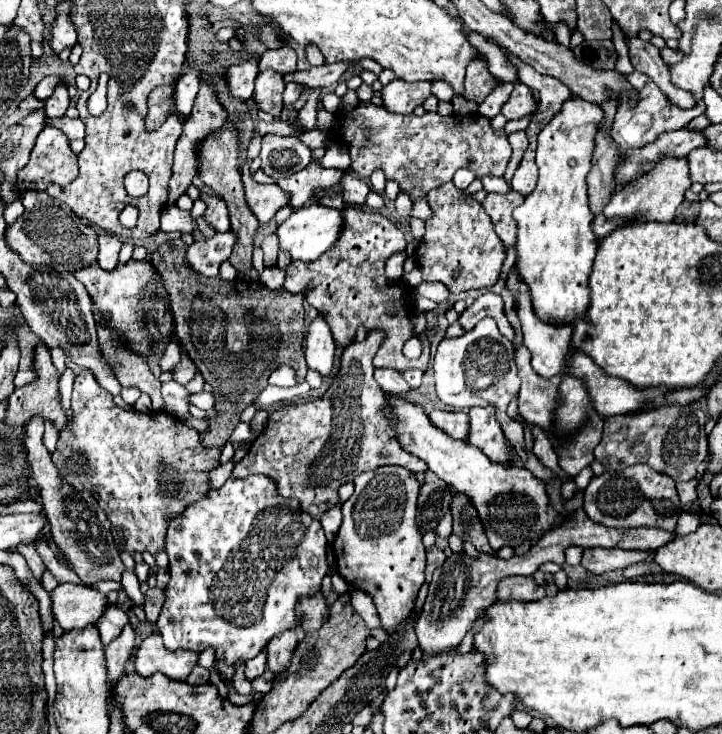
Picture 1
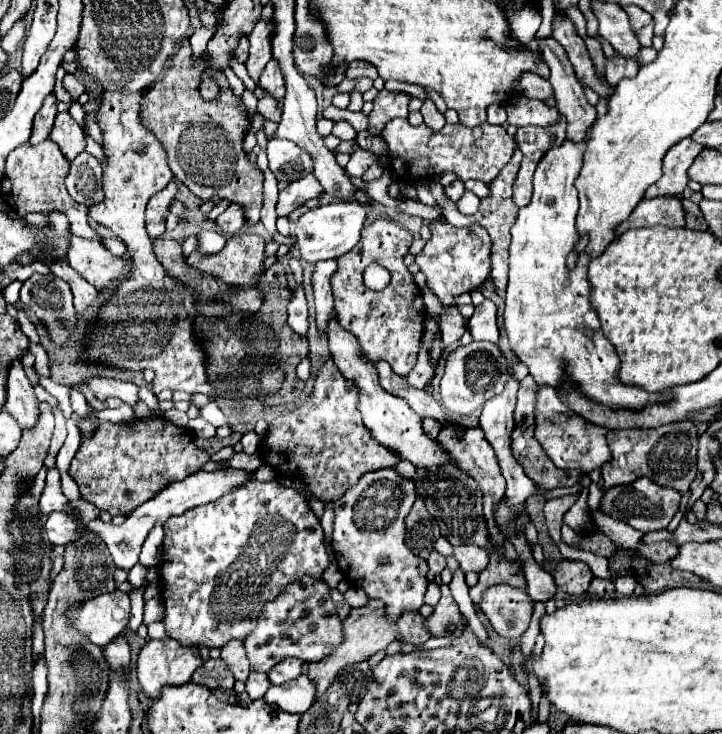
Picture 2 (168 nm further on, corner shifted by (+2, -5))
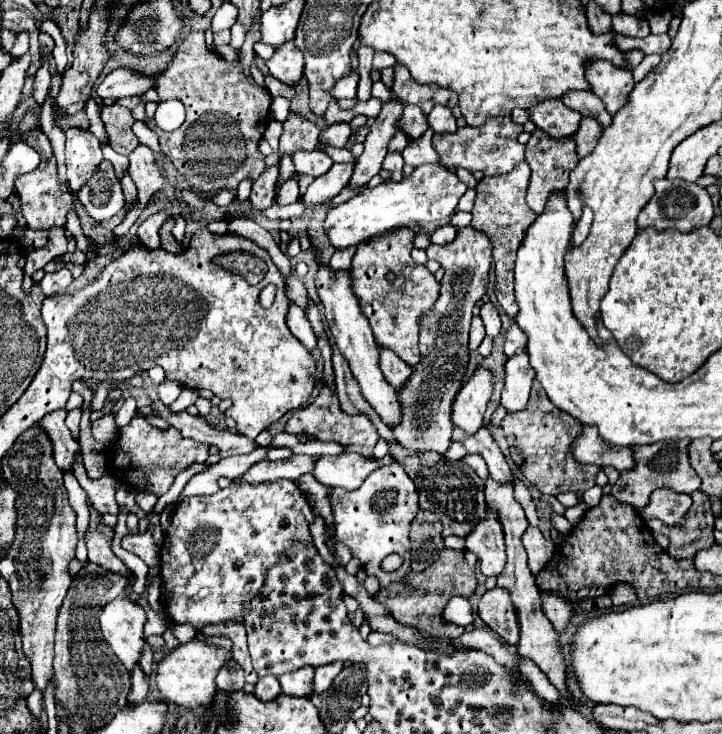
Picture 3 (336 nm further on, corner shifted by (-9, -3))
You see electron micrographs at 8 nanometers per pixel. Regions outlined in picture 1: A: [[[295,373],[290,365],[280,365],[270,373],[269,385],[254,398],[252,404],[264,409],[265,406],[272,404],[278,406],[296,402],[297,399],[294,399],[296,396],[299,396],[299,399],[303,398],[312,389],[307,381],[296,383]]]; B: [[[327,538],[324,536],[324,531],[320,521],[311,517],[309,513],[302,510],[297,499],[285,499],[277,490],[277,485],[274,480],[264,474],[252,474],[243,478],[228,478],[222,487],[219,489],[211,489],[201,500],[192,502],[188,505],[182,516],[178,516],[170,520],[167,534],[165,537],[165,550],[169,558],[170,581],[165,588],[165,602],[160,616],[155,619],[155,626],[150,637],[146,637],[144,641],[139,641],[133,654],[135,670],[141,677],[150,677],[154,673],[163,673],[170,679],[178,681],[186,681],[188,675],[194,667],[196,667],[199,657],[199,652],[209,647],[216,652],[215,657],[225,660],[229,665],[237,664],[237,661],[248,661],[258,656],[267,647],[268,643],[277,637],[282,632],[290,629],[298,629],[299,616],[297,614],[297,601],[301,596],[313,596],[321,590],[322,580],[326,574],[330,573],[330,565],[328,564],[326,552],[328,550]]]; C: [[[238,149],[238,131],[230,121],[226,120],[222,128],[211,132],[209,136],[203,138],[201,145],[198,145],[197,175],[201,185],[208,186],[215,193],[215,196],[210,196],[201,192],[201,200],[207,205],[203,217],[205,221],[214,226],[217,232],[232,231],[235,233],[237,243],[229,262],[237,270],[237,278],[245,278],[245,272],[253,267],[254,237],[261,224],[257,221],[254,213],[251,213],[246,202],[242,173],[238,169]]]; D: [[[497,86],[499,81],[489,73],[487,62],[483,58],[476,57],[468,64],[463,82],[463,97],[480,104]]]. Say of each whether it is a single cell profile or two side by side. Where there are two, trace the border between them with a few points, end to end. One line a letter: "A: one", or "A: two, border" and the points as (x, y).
A: two, border (297, 383), (289, 387), (269, 385)
B: two, border (155, 630), (159, 633), (163, 644), (169, 650), (182, 648), (198, 652)
C: two, border (215, 196), (218, 196), (225, 203), (231, 230)
D: one

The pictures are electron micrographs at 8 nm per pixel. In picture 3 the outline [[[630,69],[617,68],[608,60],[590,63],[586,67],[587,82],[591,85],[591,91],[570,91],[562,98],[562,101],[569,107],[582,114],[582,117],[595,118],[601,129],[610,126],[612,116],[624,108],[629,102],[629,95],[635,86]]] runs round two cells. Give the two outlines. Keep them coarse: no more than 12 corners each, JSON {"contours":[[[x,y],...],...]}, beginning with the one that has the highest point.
{"contours":[[[586,67],[591,91],[614,116],[635,86],[630,69]],[[570,91],[562,98],[582,117],[595,118],[601,129],[612,116],[593,91]]]}

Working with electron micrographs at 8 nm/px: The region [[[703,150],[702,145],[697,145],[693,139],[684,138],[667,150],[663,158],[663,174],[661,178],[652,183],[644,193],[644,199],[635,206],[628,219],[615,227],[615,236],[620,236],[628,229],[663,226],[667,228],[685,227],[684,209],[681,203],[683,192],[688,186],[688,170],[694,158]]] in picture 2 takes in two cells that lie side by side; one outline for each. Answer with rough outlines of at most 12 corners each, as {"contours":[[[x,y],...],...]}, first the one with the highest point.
{"contours":[[[689,137],[664,155],[661,178],[644,199],[682,197],[702,150]],[[681,197],[643,199],[615,236],[628,229],[685,227]]]}

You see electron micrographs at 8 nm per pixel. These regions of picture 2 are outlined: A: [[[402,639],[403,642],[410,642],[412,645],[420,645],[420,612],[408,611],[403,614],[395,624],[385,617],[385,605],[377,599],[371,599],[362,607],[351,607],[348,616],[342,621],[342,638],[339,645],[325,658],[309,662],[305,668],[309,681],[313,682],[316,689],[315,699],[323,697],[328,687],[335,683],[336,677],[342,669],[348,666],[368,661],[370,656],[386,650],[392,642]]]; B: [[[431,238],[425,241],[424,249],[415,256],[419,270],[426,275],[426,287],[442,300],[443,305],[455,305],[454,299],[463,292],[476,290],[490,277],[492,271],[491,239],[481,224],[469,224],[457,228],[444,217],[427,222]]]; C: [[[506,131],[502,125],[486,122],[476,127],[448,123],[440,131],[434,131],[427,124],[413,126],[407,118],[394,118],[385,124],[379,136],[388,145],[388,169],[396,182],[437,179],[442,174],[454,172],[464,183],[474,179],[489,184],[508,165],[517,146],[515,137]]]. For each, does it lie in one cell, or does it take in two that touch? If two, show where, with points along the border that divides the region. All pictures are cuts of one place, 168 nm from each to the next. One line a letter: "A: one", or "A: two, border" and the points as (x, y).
A: one
B: one
C: one

